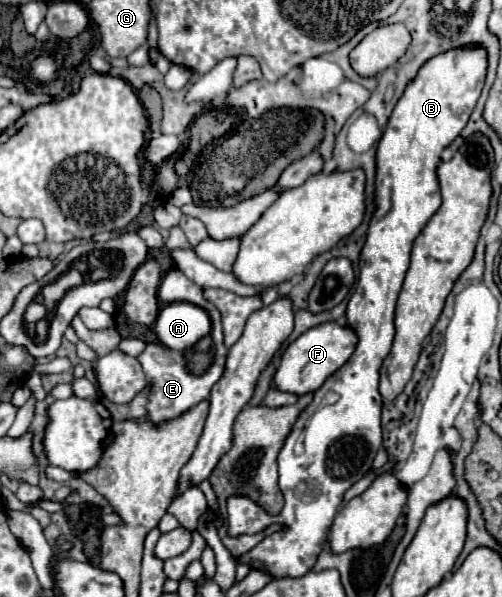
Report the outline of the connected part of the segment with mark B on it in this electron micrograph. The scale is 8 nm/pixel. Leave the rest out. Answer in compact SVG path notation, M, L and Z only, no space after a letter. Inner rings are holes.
M452 49L446 53L440 53L436 57L432 57L416 75L416 79L406 87L404 95L400 97L400 101L396 103L390 121L386 125L386 133L382 135L380 143L378 143L378 153L376 153L376 189L374 189L374 215L368 223L368 231L366 231L366 243L360 251L360 275L356 281L356 289L348 301L346 307L346 325L352 327L356 331L356 349L352 353L352 357L334 373L330 375L324 385L314 393L312 403L300 413L298 421L294 423L290 435L284 441L284 447L278 453L278 475L280 475L280 491L284 495L284 509L280 515L268 515L264 509L254 509L254 501L248 497L232 497L228 501L228 535L230 537L238 537L238 535L254 535L264 531L273 522L266 522L266 519L280 519L278 523L284 523L284 529L266 537L262 543L258 543L252 551L248 551L246 555L242 555L238 559L238 563L248 563L250 569L256 571L264 571L268 573L272 579L282 579L282 577L300 578L306 575L314 563L316 557L320 555L324 543L326 543L326 535L328 535L328 527L334 519L334 515L340 509L342 497L344 493L356 483L360 481L372 467L372 461L382 445L382 429L380 429L380 411L382 411L382 397L378 393L378 377L380 377L380 365L384 361L384 357L390 351L392 339L394 339L394 307L396 307L396 299L398 293L402 289L402 281L404 275L408 271L410 265L410 249L414 239L418 237L418 233L424 229L424 225L428 223L428 219L438 211L440 207L440 187L438 187L438 177L436 177L436 167L440 165L440 153L444 147L448 147L464 129L464 125L470 119L470 113L480 97L482 85L484 85L484 77L486 77L486 51L484 49ZM334 389L340 399L334 403L334 417L330 415L320 415L322 423L340 423L338 429L332 427L330 435L326 435L326 445L322 445L322 449L318 447L308 447L296 455L294 453L294 443L300 437L300 433L304 431L306 423L310 423L310 419L314 417L316 411L320 411L320 401L324 397L326 391Z

